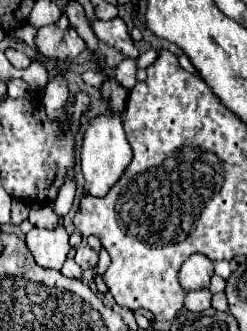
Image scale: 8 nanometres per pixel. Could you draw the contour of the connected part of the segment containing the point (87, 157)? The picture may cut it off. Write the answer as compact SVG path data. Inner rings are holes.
M110 109L102 115L96 115L84 131L82 151L80 151L86 191L96 197L106 195L110 191L110 187L120 179L120 175L124 173L124 169L128 167L130 161L132 161L132 149L130 149L130 143L126 139L124 127L122 127L122 115L116 111L110 111Z

